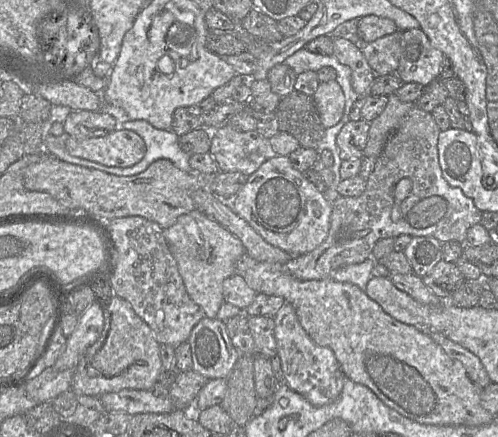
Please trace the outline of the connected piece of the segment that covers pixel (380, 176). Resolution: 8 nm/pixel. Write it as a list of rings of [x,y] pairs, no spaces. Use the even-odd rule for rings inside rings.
[[[414,106],[376,158],[365,191],[357,197],[339,196],[332,204],[326,239],[311,252],[282,264],[284,270],[299,280],[332,278],[335,271],[372,257],[372,250],[379,239],[400,235],[434,237],[441,243],[465,243],[468,229],[480,223],[482,212],[460,188],[451,187],[443,177],[438,154],[440,132],[430,112]],[[402,179],[411,182],[411,191],[399,205],[400,220],[393,222],[391,215],[396,187]]]

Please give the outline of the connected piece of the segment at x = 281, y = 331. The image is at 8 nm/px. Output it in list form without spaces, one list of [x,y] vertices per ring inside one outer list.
[[[286,302],[273,317],[277,355],[282,363],[284,382],[314,406],[323,406],[335,401],[343,390],[346,376],[333,350],[317,345],[310,338],[290,303]]]

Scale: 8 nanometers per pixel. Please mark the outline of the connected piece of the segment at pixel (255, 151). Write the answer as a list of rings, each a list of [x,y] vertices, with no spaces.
[[[224,125],[211,131],[211,146],[209,154],[216,160],[221,172],[240,172],[246,176],[254,173],[264,162],[276,157],[269,139],[257,131],[240,132],[230,125]]]

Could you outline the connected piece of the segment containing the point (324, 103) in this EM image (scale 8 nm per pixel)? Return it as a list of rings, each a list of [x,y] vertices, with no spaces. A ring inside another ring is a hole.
[[[336,80],[320,82],[313,99],[325,128],[331,128],[342,119],[345,109],[345,96]]]

